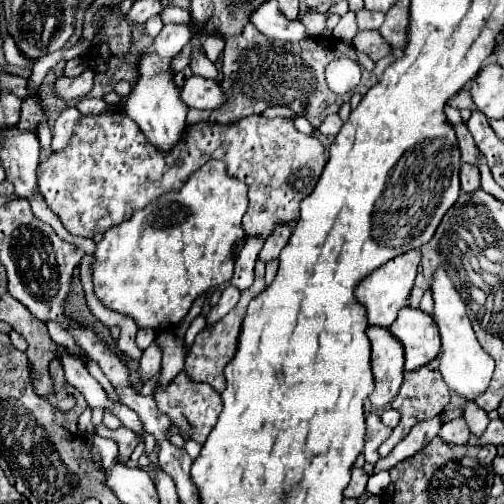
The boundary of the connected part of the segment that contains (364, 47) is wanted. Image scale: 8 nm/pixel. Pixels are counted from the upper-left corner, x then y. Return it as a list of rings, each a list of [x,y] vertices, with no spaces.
[[[360,31],[354,37],[354,47],[360,53],[366,53],[372,61],[378,61],[390,53],[394,53],[394,49],[390,47],[390,43],[380,35],[380,31]]]

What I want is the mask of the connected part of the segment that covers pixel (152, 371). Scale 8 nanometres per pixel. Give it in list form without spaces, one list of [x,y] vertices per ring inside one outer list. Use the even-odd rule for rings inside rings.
[[[152,343],[140,357],[138,363],[138,375],[142,381],[152,379],[156,373],[160,371],[160,347],[156,347],[156,343]]]

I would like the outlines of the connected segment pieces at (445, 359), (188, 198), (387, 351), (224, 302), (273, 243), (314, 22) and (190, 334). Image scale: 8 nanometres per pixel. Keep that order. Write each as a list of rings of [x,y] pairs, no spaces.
[[[438,267],[432,275],[432,285],[430,285],[432,297],[434,297],[434,321],[440,329],[442,337],[442,353],[440,353],[440,373],[444,383],[454,389],[462,399],[476,399],[476,395],[482,395],[492,379],[494,373],[494,361],[488,357],[486,351],[482,351],[474,329],[470,325],[470,319],[466,315],[466,305],[462,301],[460,291],[452,283],[450,275]]]
[[[211,159],[200,171],[192,173],[190,179],[188,179],[180,189],[170,191],[170,193],[158,197],[154,203],[150,203],[150,205],[144,207],[142,211],[140,211],[140,209],[134,211],[134,215],[130,217],[130,221],[108,229],[108,231],[104,233],[104,239],[96,245],[96,249],[94,249],[94,253],[92,253],[92,257],[94,257],[94,261],[92,261],[92,283],[94,283],[94,295],[98,297],[98,301],[100,301],[104,307],[108,307],[108,309],[112,309],[112,311],[116,311],[116,313],[122,313],[122,315],[134,319],[134,323],[136,323],[138,329],[150,327],[150,329],[154,329],[154,331],[164,331],[164,329],[176,327],[176,325],[186,317],[186,313],[188,313],[190,307],[192,307],[192,301],[194,301],[198,295],[206,293],[208,289],[212,289],[212,287],[216,287],[216,285],[222,285],[222,283],[228,283],[228,281],[230,281],[230,277],[232,277],[232,273],[234,273],[232,245],[234,245],[238,239],[244,237],[244,231],[242,231],[242,215],[246,213],[246,207],[248,207],[246,191],[248,191],[246,183],[228,177],[224,161]]]
[[[368,327],[366,335],[372,343],[372,373],[376,385],[368,399],[374,407],[386,407],[402,385],[404,349],[388,335],[388,329]]]
[[[228,285],[228,287],[222,291],[220,301],[218,301],[218,303],[212,307],[212,311],[208,313],[208,327],[212,327],[212,325],[214,325],[218,319],[222,319],[228,311],[232,311],[232,309],[236,307],[238,299],[240,299],[240,289]]]
[[[288,225],[276,227],[274,235],[270,235],[270,237],[264,241],[264,247],[262,247],[262,251],[260,251],[260,259],[262,259],[264,263],[270,263],[270,261],[278,259],[280,251],[286,247],[290,235],[292,235],[292,227],[288,227]]]
[[[310,11],[306,15],[300,17],[300,21],[306,27],[308,37],[318,37],[324,33],[324,25],[326,25],[326,13],[318,13],[318,11]]]
[[[198,315],[198,317],[192,321],[190,329],[186,331],[186,345],[188,345],[188,343],[192,343],[192,341],[194,341],[194,337],[196,337],[204,327],[206,327],[206,315]]]

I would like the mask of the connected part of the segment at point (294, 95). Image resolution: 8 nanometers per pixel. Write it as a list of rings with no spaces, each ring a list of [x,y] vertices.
[[[250,23],[240,35],[228,37],[224,47],[224,79],[220,83],[222,91],[228,93],[228,103],[220,111],[188,111],[188,125],[198,121],[212,123],[236,123],[248,115],[262,113],[272,105],[286,105],[294,113],[306,117],[314,127],[318,127],[326,115],[338,113],[338,109],[350,99],[350,95],[336,95],[328,89],[324,79],[324,69],[332,59],[338,57],[356,59],[356,49],[334,37],[326,39],[304,39],[296,43],[274,41],[256,31]]]

